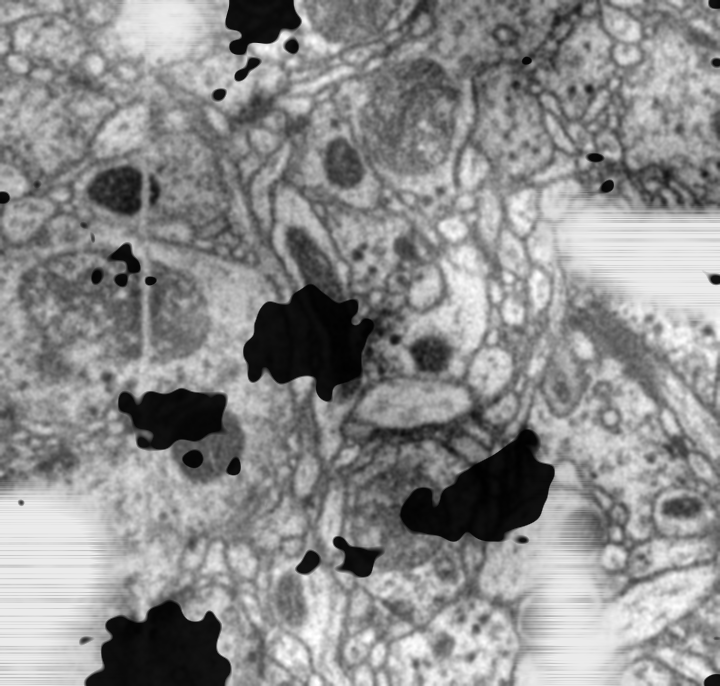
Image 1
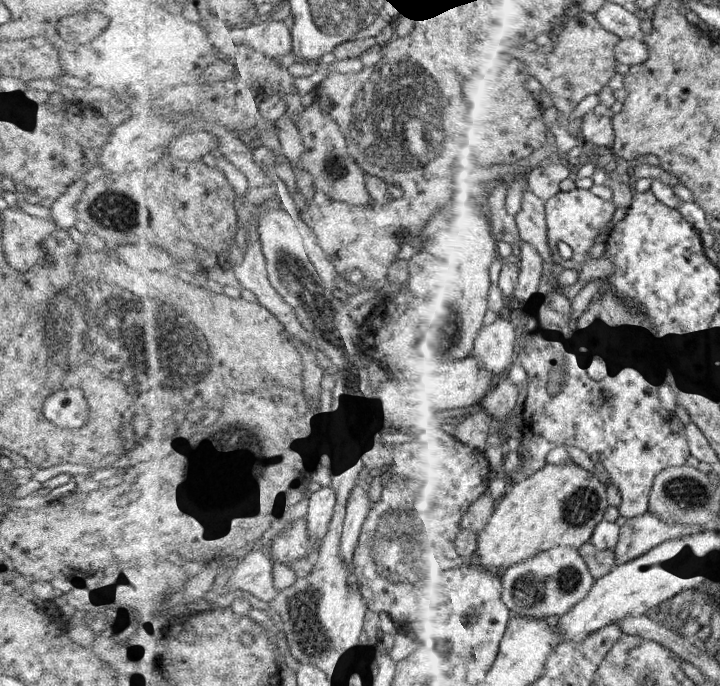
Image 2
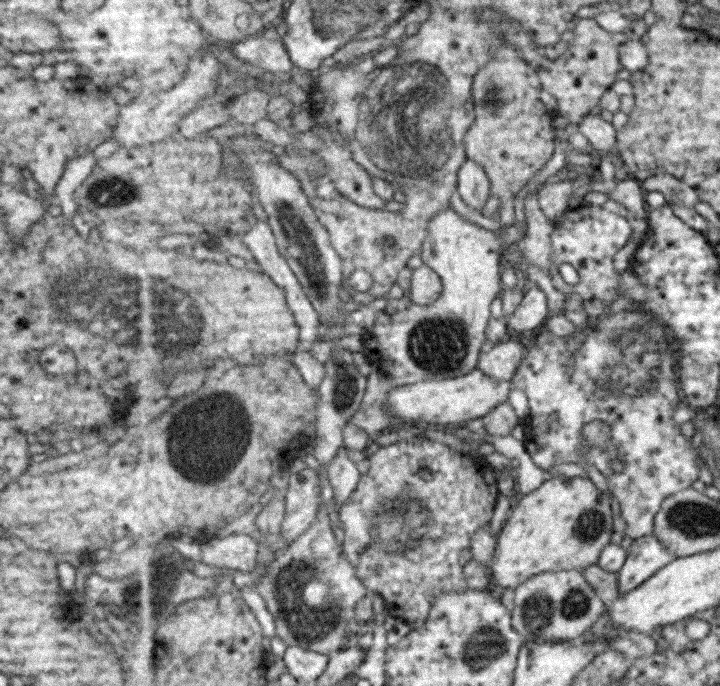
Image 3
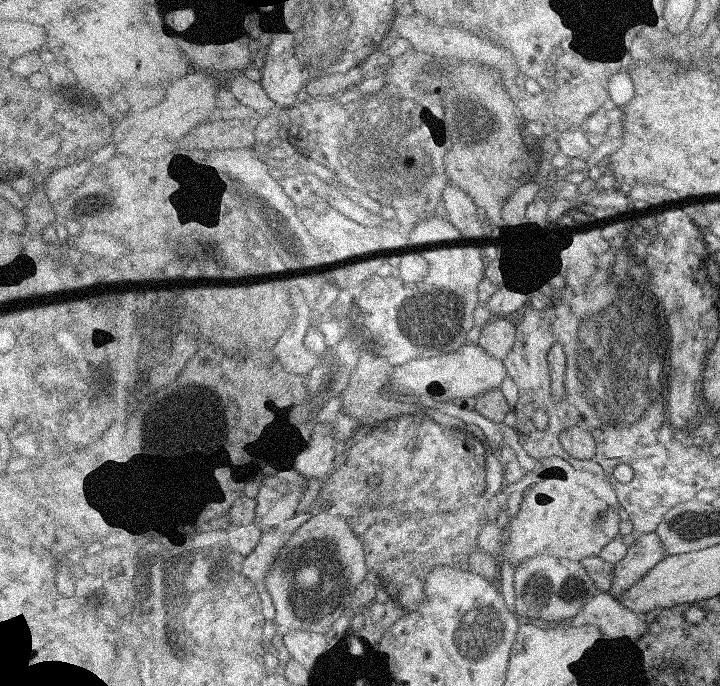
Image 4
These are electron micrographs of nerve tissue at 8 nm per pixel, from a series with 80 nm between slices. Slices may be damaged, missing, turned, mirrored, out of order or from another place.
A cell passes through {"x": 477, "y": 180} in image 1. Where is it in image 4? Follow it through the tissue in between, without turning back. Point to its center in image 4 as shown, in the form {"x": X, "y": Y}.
{"x": 462, "y": 210}

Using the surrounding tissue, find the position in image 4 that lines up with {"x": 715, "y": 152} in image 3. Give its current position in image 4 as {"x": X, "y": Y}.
{"x": 705, "y": 168}

